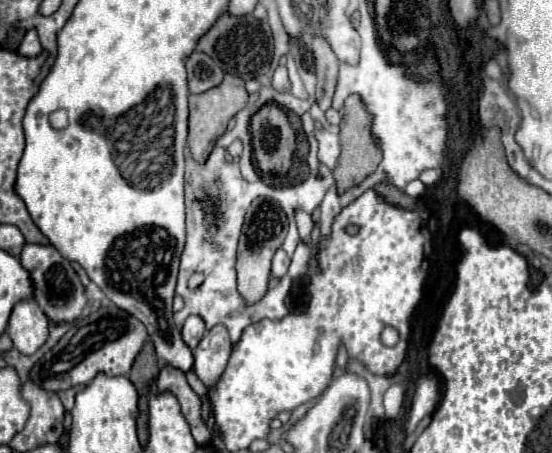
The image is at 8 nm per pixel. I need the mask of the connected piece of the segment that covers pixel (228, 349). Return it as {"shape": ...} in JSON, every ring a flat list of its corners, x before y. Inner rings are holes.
{"shape":[[214,326,204,334,198,348,194,350,194,372,208,386,216,386,224,366,232,354,232,342,224,326]]}

